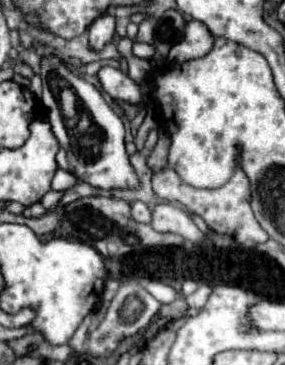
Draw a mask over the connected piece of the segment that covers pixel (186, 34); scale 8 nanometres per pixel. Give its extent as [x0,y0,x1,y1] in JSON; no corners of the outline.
[169,20,213,64]

